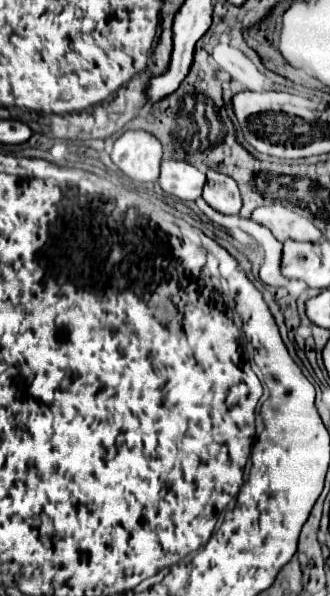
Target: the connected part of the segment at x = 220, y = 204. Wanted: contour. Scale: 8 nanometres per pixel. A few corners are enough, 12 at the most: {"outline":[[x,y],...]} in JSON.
{"outline":[[206,172],[204,200],[222,214],[238,214],[238,184],[220,172]]}

